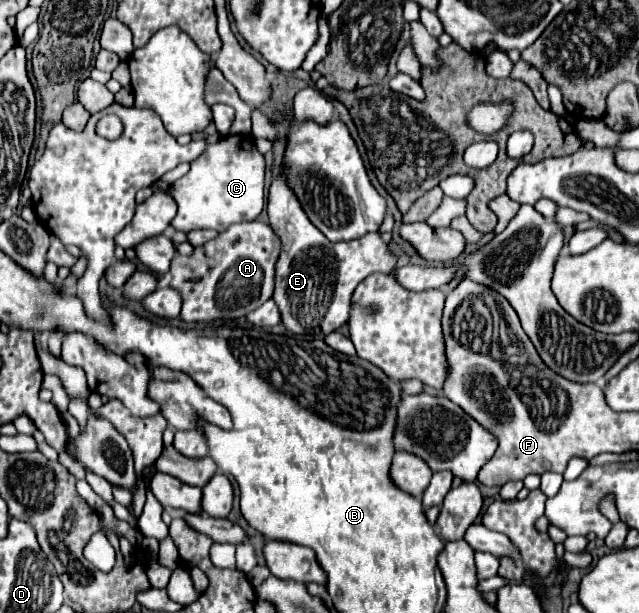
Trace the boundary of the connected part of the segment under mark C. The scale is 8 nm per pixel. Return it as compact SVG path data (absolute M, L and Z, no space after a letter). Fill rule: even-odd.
M228 134L210 144L204 154L190 162L190 172L176 180L168 192L178 204L172 226L182 232L196 228L212 228L224 232L230 224L256 220L264 208L264 156L254 146L254 136Z

